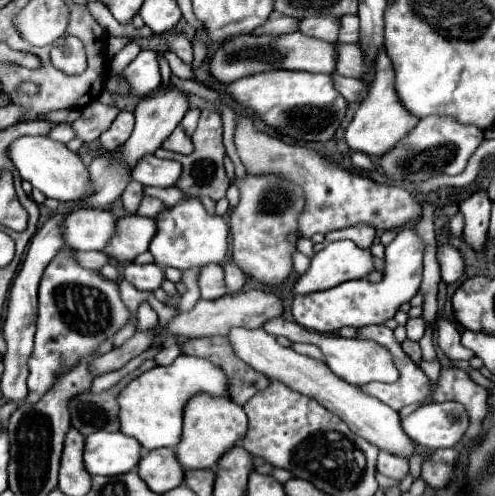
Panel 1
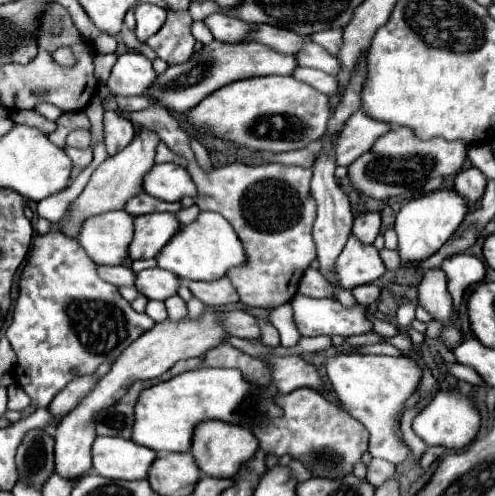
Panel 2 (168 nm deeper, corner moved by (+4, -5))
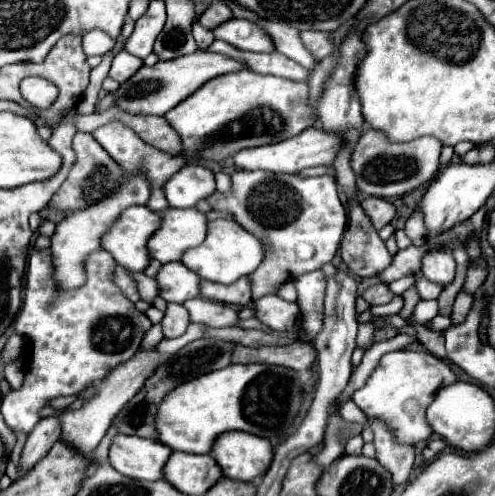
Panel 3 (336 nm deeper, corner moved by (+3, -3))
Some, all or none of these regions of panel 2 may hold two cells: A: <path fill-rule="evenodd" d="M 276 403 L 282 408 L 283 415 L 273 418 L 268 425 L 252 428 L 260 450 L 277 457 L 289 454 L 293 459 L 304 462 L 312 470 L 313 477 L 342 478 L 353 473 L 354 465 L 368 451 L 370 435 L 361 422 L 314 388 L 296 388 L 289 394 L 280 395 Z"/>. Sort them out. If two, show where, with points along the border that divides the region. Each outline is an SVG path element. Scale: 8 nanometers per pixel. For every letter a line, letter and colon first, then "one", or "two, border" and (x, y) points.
A: one

